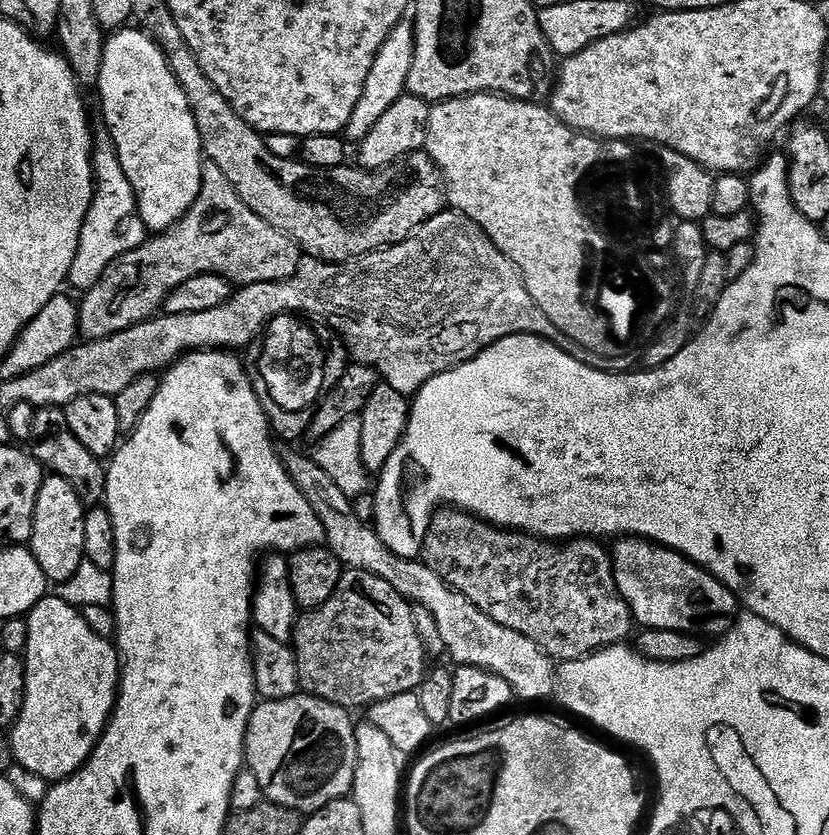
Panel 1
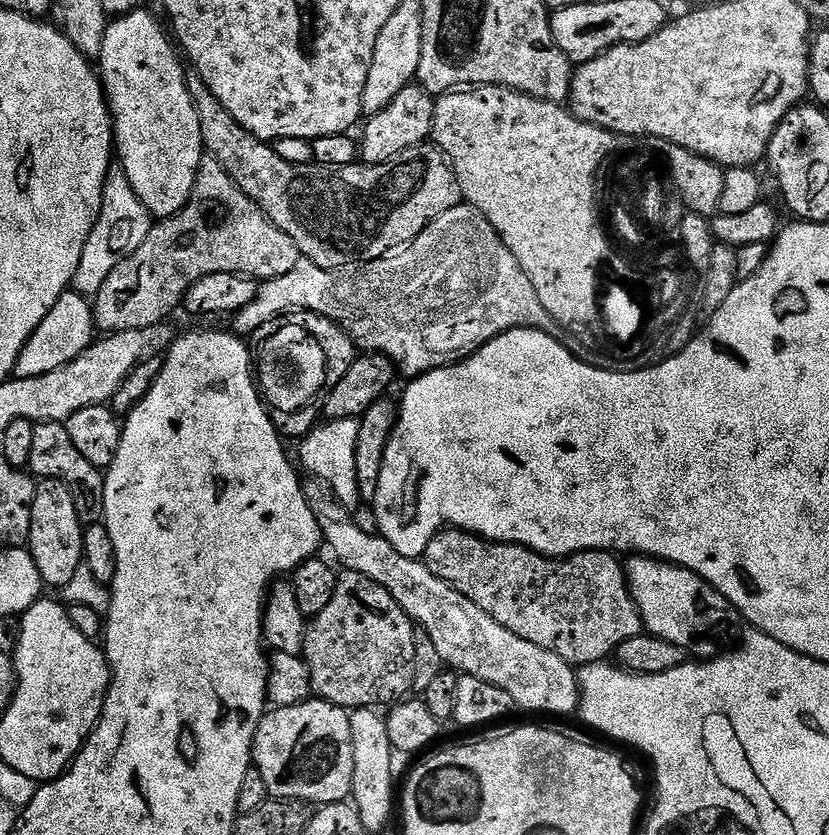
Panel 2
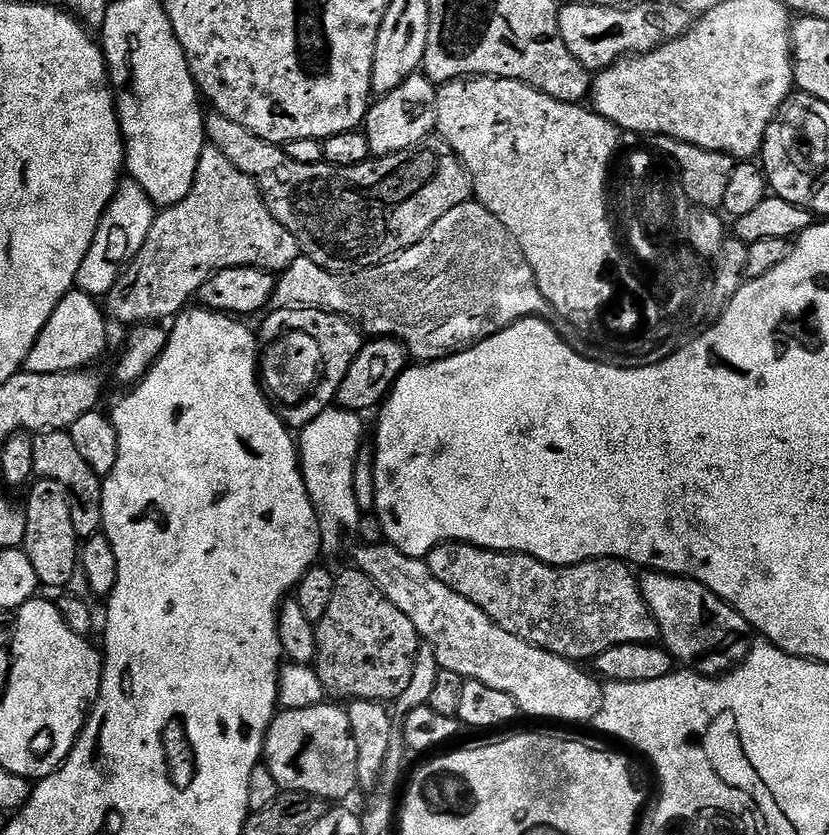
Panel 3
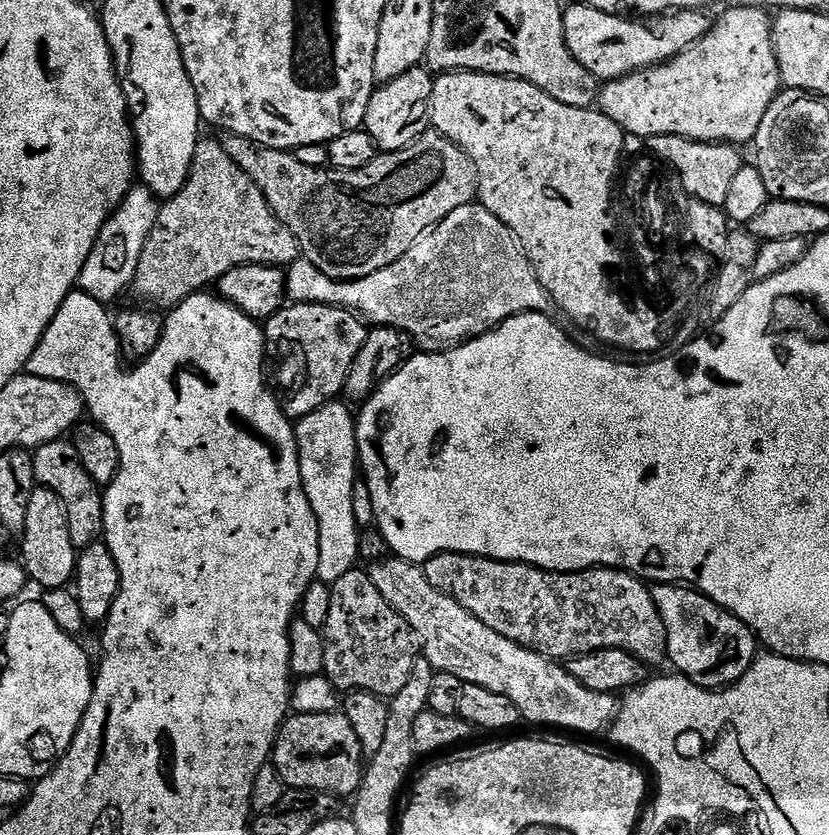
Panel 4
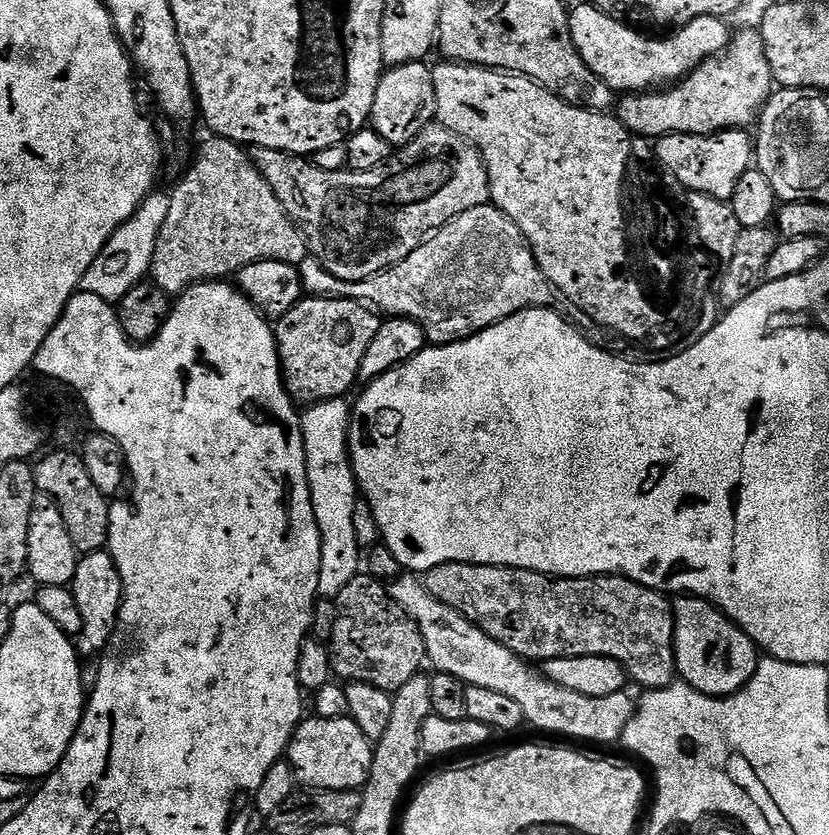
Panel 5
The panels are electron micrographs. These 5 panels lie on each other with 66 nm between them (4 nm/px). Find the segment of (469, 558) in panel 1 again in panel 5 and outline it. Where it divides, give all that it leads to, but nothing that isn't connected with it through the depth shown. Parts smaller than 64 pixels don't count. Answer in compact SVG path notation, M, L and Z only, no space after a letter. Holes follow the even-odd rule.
M450 562L442 566L434 566L434 570L423 573L422 583L426 590L441 604L453 608L460 616L465 616L471 624L476 624L490 638L494 638L502 646L506 646L516 656L523 656L529 662L543 662L550 658L574 658L575 656L601 656L614 658L628 669L633 681L641 684L641 689L668 688L677 679L676 659L674 658L674 618L669 597L663 592L655 592L652 588L644 588L638 582L628 580L624 576L583 576L582 578L553 578L541 572L531 572L525 568L499 568L498 566L482 566L481 564L463 564Z

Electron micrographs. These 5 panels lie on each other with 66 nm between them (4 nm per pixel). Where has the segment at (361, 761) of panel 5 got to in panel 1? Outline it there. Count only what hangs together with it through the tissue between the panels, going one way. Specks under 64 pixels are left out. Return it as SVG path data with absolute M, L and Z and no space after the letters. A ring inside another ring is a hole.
M307 694L257 703L248 723L244 759L247 771L258 778L267 803L311 814L351 793L356 769L356 724L348 716L349 709Z

